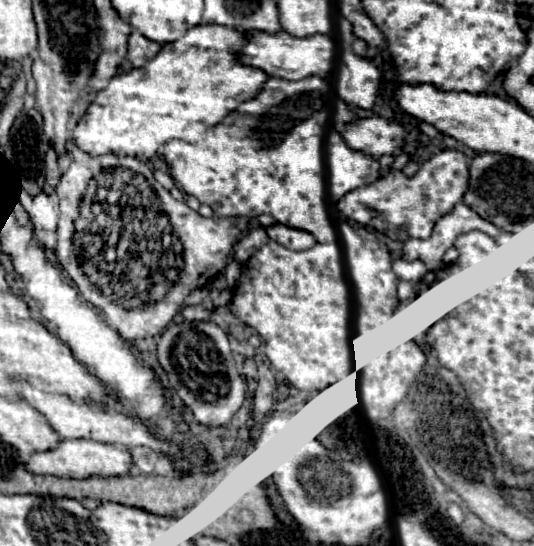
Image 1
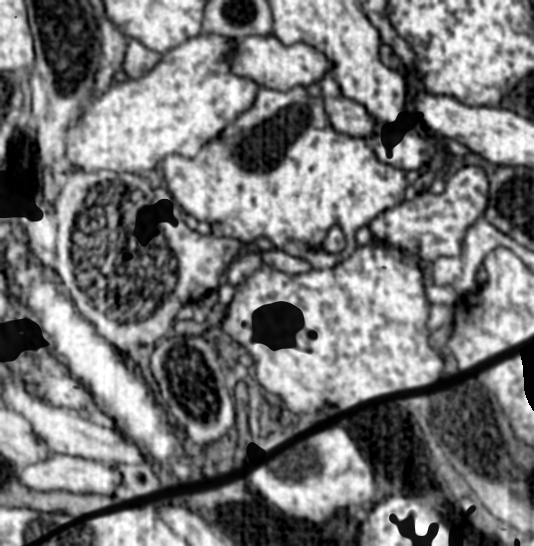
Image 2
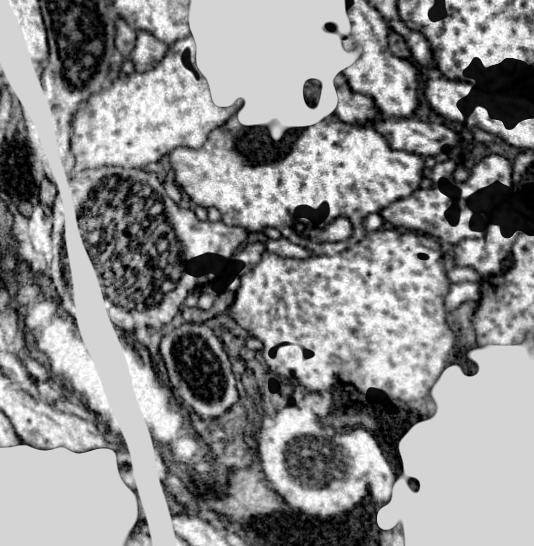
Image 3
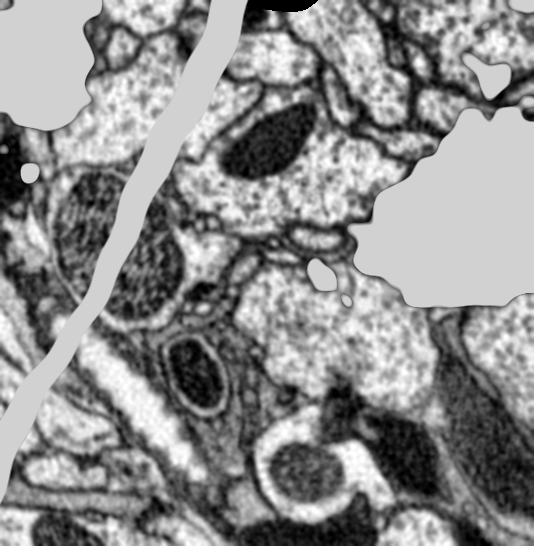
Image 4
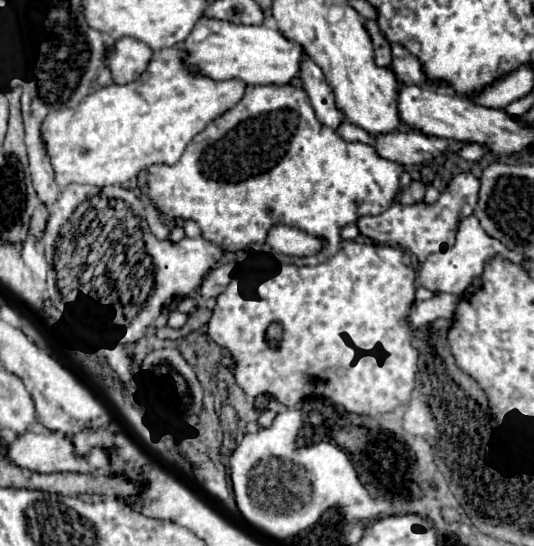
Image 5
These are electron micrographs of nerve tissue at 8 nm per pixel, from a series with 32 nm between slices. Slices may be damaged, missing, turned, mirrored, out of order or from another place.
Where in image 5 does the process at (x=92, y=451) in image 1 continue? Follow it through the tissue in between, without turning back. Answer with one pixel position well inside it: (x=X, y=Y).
(x=40, y=451)

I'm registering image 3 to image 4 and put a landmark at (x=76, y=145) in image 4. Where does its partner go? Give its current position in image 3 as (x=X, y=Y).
(x=96, y=148)

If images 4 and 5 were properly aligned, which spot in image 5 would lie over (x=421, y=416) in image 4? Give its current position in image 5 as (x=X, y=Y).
(x=400, y=421)

